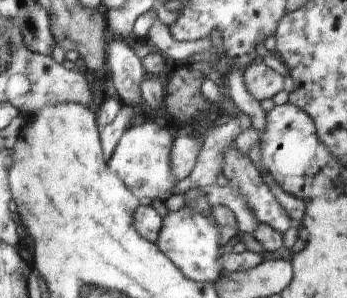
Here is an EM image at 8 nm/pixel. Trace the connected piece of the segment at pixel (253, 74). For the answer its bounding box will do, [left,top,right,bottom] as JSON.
[244,60,284,102]

